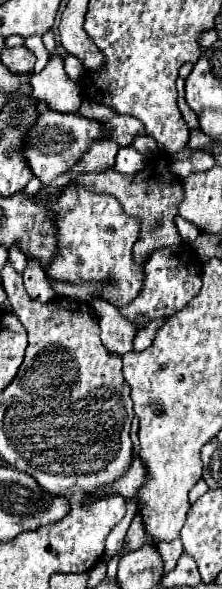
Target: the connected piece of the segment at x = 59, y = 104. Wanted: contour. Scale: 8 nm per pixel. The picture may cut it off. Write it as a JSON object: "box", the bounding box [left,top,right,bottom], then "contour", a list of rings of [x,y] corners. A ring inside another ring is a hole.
{"box":[30,57,82,113],"contour":[[[52,57],[42,73],[32,75],[30,83],[34,87],[32,97],[36,97],[36,101],[42,101],[50,111],[68,113],[78,109],[82,103],[80,83],[68,79],[64,63],[58,57]]]}

